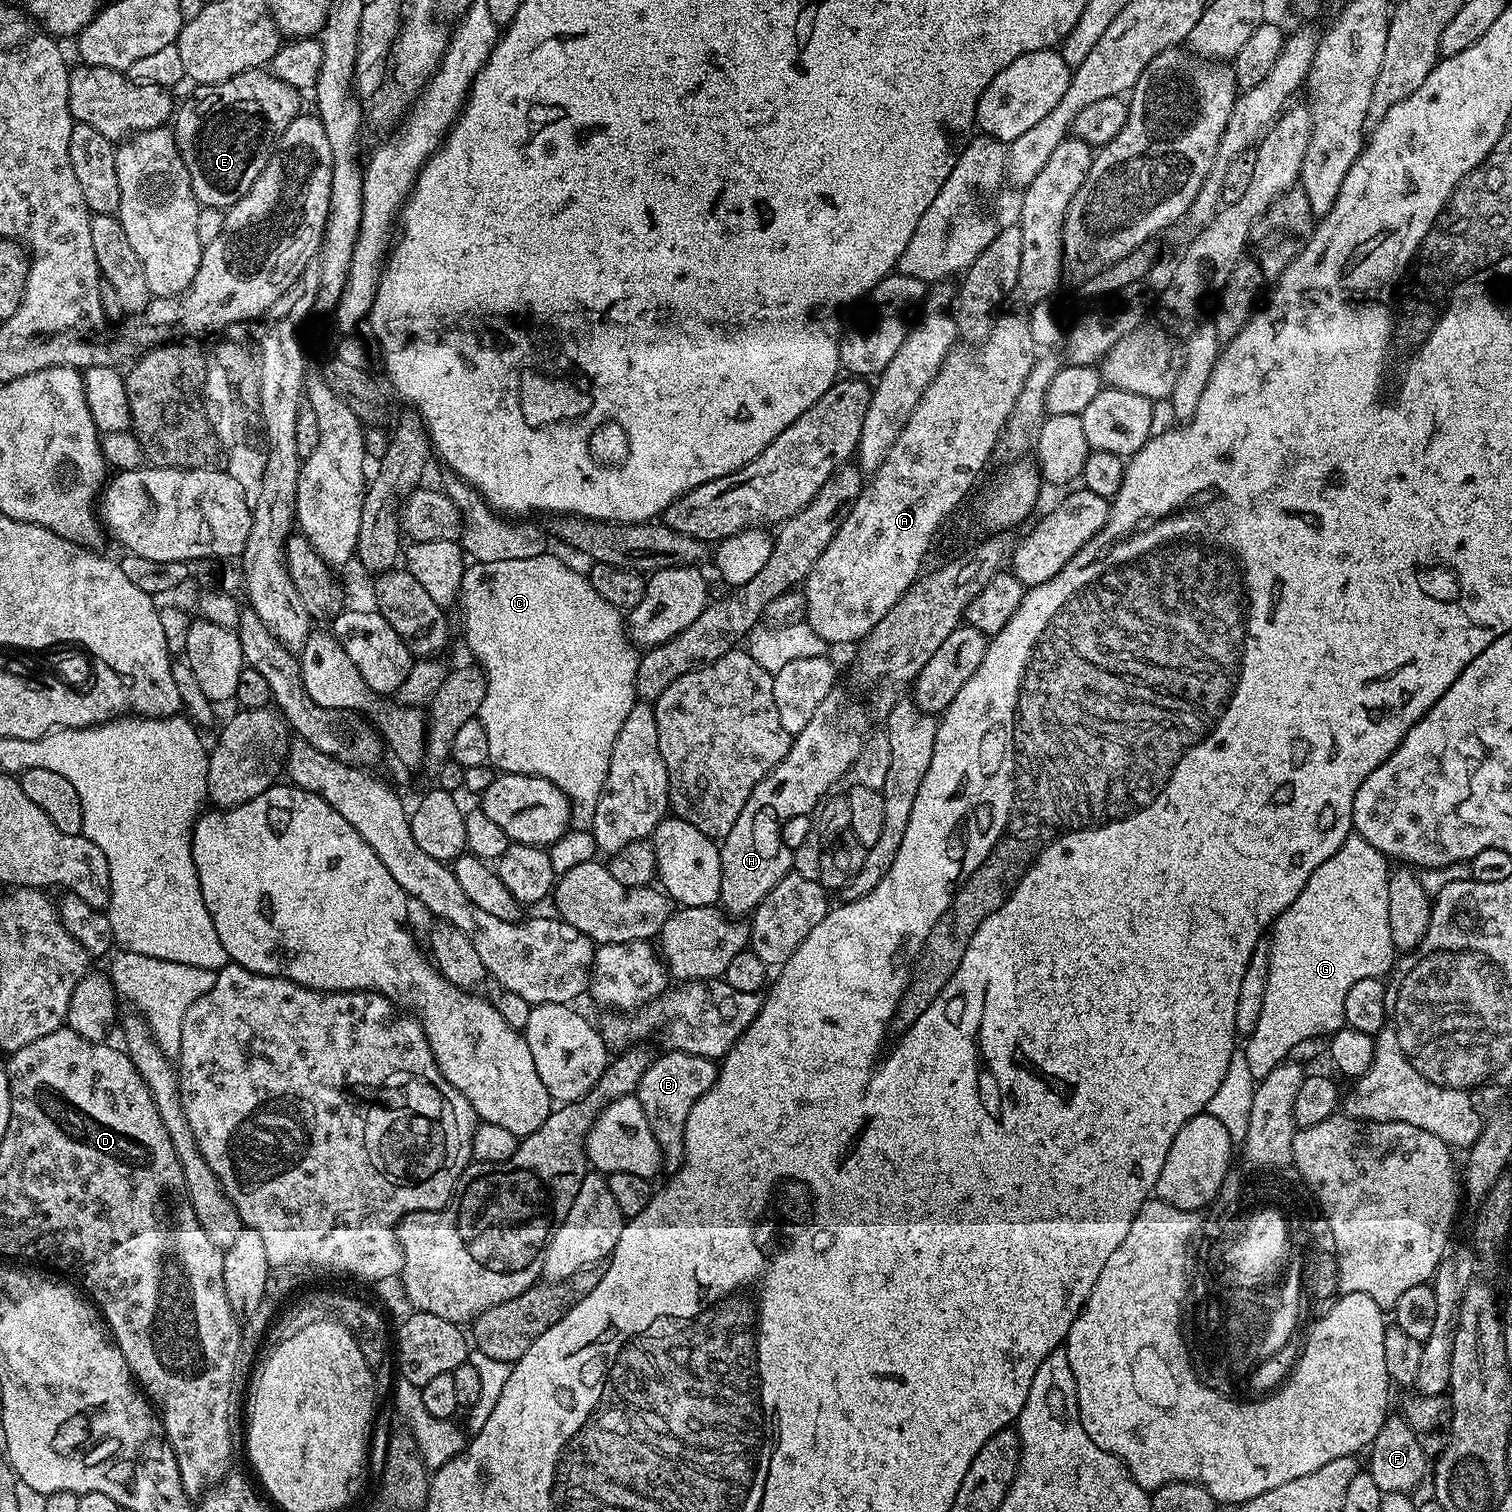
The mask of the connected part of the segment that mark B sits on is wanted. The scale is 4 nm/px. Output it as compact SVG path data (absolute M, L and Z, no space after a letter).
M685 1052L663 1053L649 1063L646 1074L642 1074L640 1084L634 1093L646 1114L646 1122L650 1122L650 1130L660 1143L660 1151L665 1157L679 1157L684 1151L684 1127L686 1118L690 1118L690 1110L710 1090L716 1081L717 1065L705 1060L703 1056L691 1056Z

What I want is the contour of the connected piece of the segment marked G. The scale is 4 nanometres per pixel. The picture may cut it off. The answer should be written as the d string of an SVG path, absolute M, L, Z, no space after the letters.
M1349 834L1340 849L1310 874L1302 894L1272 923L1266 998L1262 998L1258 1026L1242 1048L1257 1082L1285 1063L1299 1044L1345 1027L1343 1003L1356 982L1391 973L1398 953L1390 938L1387 863L1384 853L1370 842Z

